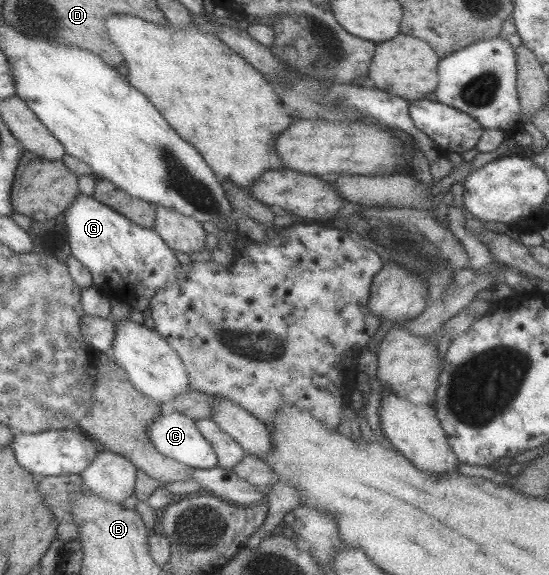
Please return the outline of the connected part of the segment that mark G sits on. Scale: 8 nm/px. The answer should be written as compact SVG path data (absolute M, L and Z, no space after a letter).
M79 192L62 213L65 230L67 230L69 254L84 267L87 267L92 276L92 284L107 298L114 298L127 304L135 300L137 296L149 298L158 290L164 289L166 284L169 284L178 273L181 264L175 259L172 248L167 246L153 229L143 228L131 222L116 210L95 200L93 197Z

